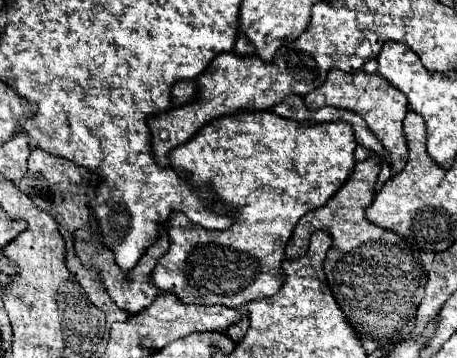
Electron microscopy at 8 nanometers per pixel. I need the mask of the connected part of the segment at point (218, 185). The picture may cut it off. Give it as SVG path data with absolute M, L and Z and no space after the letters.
M262 110L228 114L202 126L188 142L172 152L170 166L192 186L210 186L220 204L236 212L236 220L228 230L206 230L192 224L182 212L172 214L166 227L170 250L160 258L152 274L154 286L178 294L186 304L224 304L230 308L274 296L284 284L284 248L296 222L306 212L324 206L342 188L356 164L354 150L354 128L348 122L302 126L300 122Z

